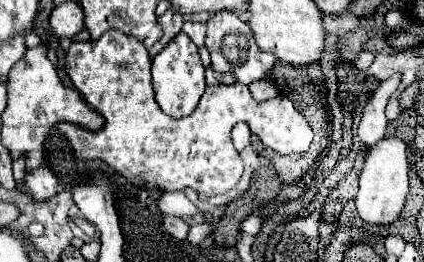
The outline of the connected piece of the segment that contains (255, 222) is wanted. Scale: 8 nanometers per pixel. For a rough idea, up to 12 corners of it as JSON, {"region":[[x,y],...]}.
{"region":[[257,215],[243,221],[243,233],[257,235],[263,219]]}

